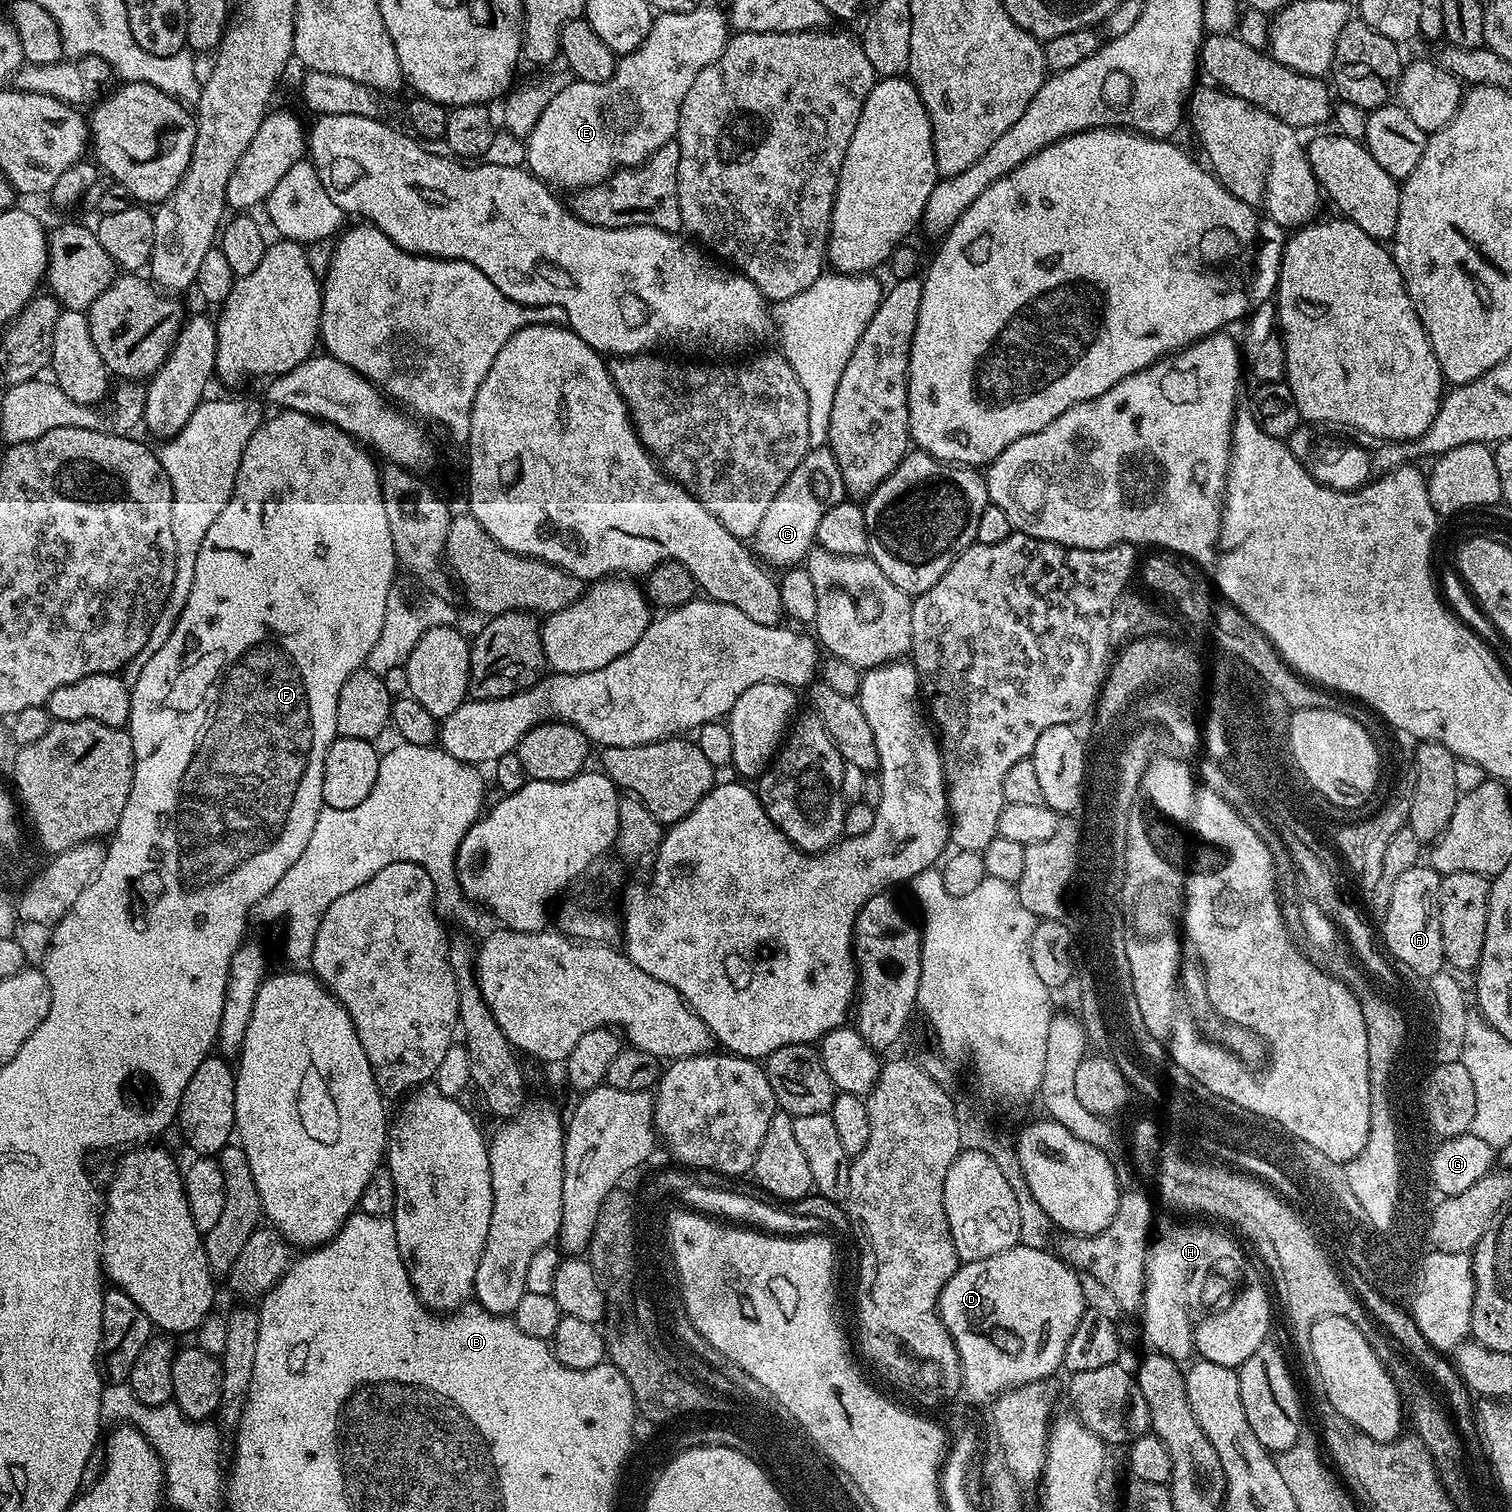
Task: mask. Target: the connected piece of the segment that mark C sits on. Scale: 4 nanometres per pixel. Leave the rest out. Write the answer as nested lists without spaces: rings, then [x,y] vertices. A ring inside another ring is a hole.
[[[830,447],[809,449],[802,462],[775,495],[752,539],[755,555],[767,565],[786,568],[801,563],[812,550],[818,525],[827,510],[845,501],[847,488]]]

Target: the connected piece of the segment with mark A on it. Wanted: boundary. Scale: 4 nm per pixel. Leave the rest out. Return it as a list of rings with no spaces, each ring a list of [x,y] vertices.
[[[1424,862],[1405,870],[1398,882],[1394,882],[1392,893],[1386,901],[1388,909],[1384,912],[1382,944],[1387,955],[1397,965],[1405,964],[1414,975],[1424,978],[1431,978],[1446,968],[1442,950],[1442,922],[1438,922],[1440,877],[1439,872]]]

